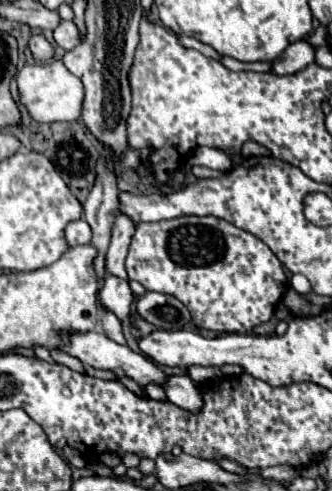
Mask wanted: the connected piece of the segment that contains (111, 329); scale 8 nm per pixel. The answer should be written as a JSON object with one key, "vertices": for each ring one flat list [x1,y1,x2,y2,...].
{"vertices":[[103,312,103,324,101,324,101,328,103,328,103,334,107,334,107,336,111,336,115,342,126,345,125,336,123,336,123,332,121,332,121,322,115,318,115,316,111,316,111,312]]}

